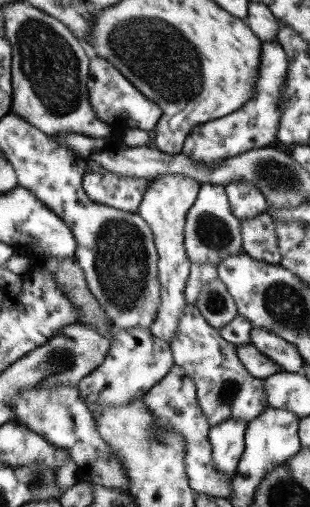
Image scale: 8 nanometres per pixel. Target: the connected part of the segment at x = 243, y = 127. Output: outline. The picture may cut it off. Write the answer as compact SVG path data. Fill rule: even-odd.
M277 37L263 43L262 47L257 95L231 115L196 125L187 135L181 152L197 160L199 164L217 164L229 156L238 156L252 149L269 146L277 139L277 129L282 115L279 107L283 103L283 85L289 73L289 59Z

